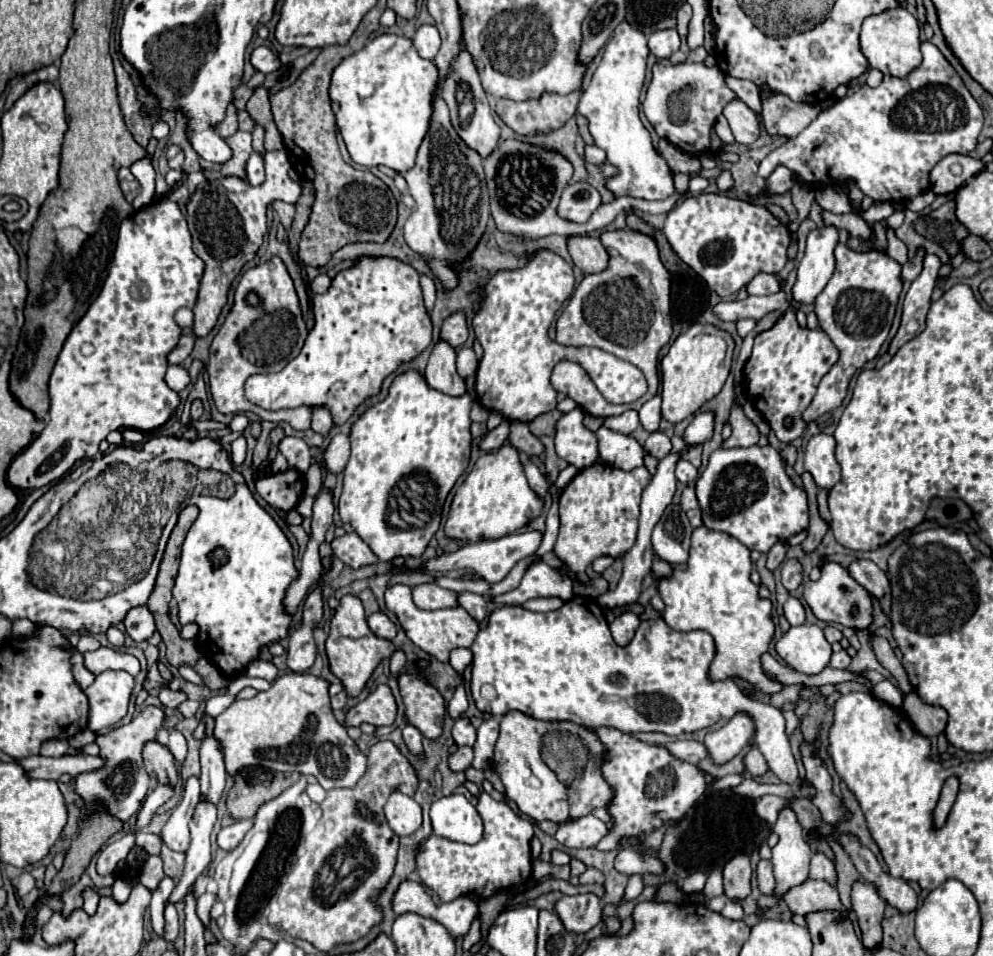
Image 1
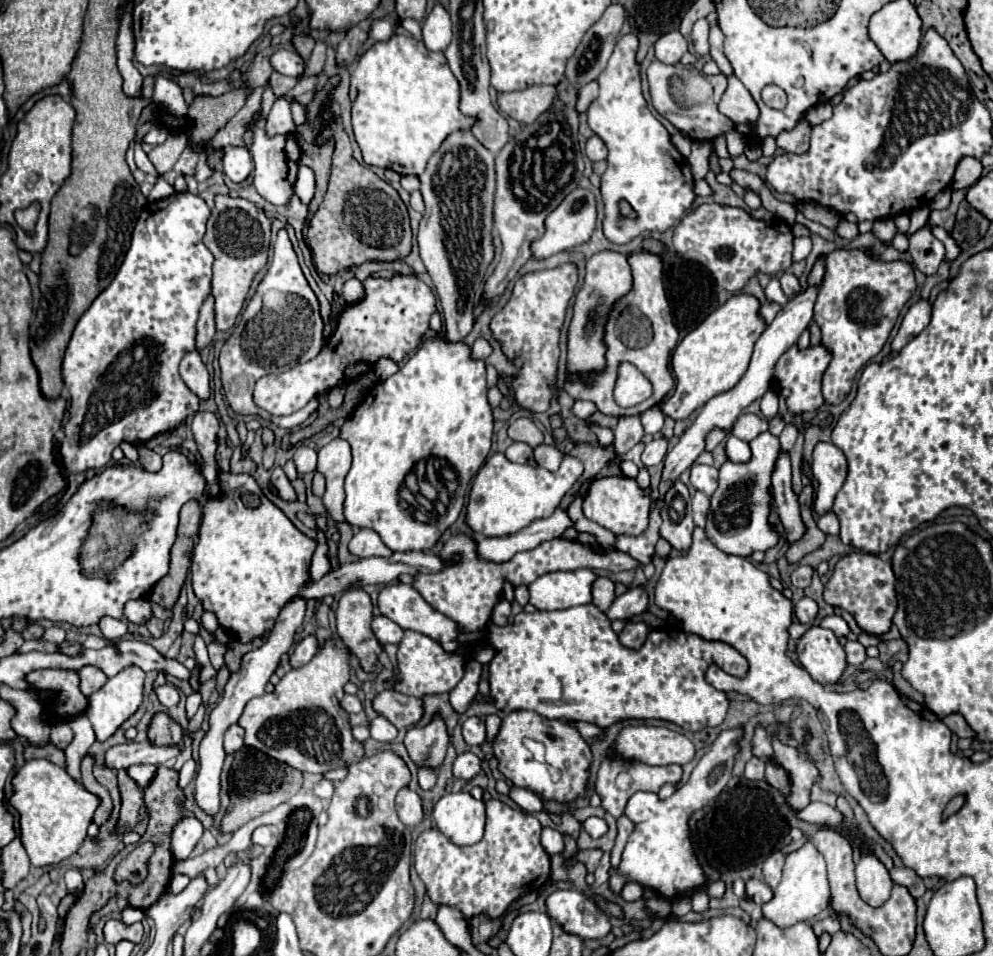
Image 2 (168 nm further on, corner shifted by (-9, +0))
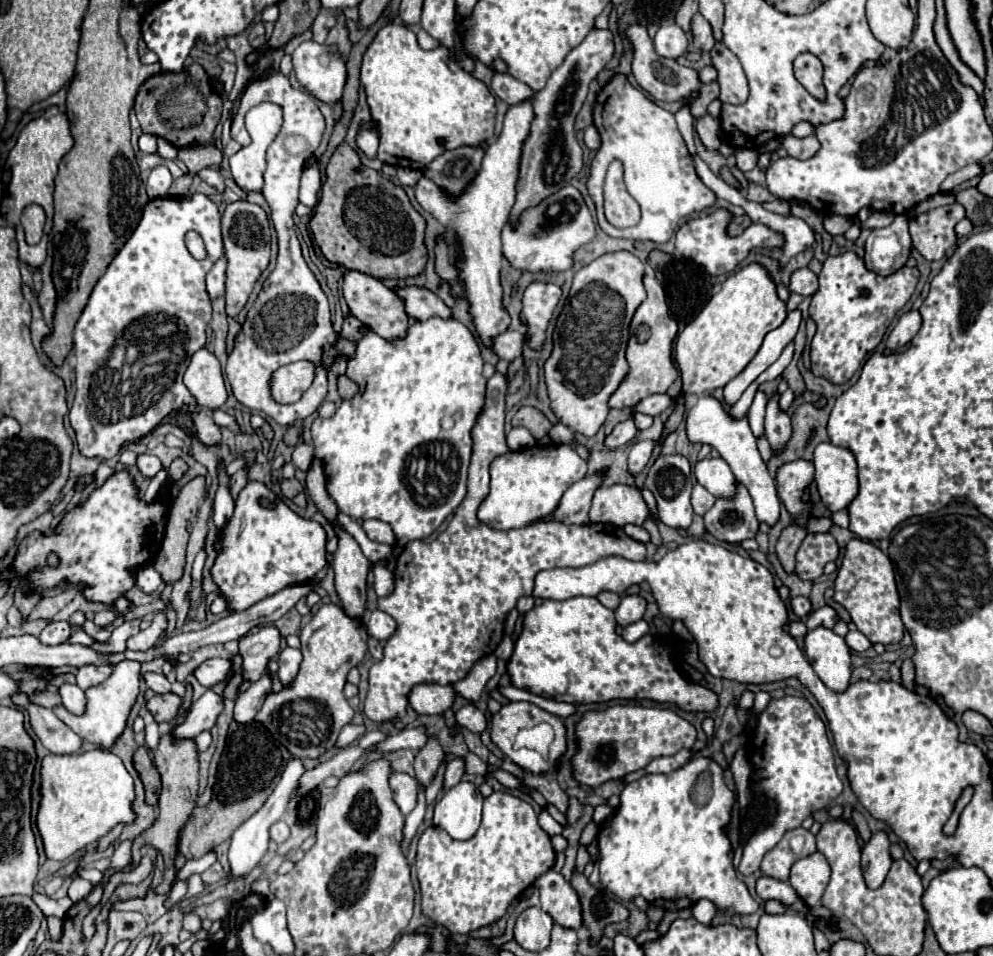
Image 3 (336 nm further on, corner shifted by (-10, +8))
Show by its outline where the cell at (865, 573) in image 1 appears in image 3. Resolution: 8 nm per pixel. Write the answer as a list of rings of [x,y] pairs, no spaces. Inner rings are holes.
[[[851,539],[845,549],[845,557],[837,571],[835,579],[835,595],[833,599],[841,603],[857,629],[871,641],[871,643],[899,643],[903,637],[903,623],[899,617],[899,593],[893,575],[891,559],[873,543],[863,539]]]

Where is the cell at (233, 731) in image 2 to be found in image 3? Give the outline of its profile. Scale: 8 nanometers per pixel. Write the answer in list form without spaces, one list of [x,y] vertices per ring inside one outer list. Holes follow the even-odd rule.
[[[265,675],[263,679],[259,679],[259,683],[253,683],[243,695],[237,697],[235,709],[233,709],[233,719],[241,725],[249,723],[255,717],[255,713],[259,711],[259,707],[263,705],[263,699],[267,697],[269,691],[271,691],[271,679],[269,679],[269,675]]]

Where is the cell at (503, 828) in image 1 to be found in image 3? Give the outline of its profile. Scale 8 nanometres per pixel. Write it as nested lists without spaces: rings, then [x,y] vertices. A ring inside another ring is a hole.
[[[497,791],[485,799],[481,827],[471,839],[455,841],[441,827],[435,825],[427,827],[421,833],[415,867],[421,887],[423,913],[429,915],[435,923],[447,927],[451,933],[467,935],[469,931],[497,923],[507,913],[511,901],[519,897],[527,887],[531,887],[539,875],[547,873],[553,867],[553,863],[555,851],[551,847],[551,839],[539,827],[537,813],[533,811],[533,807],[507,791]]]

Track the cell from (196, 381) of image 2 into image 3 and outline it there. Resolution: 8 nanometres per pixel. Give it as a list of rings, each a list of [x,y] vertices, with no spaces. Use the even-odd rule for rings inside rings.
[[[199,349],[193,353],[189,367],[183,375],[183,383],[203,407],[219,409],[227,401],[221,365],[207,349]]]

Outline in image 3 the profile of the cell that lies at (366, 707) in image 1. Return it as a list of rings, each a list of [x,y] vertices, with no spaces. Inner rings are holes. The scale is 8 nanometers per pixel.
[[[417,685],[407,695],[409,707],[419,715],[445,713],[455,699],[451,685]]]

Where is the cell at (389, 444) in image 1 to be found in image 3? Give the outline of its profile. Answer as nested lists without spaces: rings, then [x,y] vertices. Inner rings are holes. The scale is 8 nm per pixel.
[[[431,317],[427,321],[417,321],[407,329],[407,337],[401,341],[395,341],[395,343],[387,343],[385,339],[381,339],[379,335],[369,331],[357,343],[355,359],[351,359],[347,365],[347,375],[359,385],[359,393],[353,399],[343,401],[331,419],[319,417],[313,421],[313,427],[311,427],[315,457],[323,461],[323,469],[327,475],[327,491],[333,497],[333,501],[337,503],[339,511],[351,515],[353,519],[379,519],[379,521],[389,523],[393,527],[397,545],[401,545],[401,547],[405,547],[407,543],[411,543],[415,539],[425,539],[433,531],[437,531],[439,525],[447,519],[447,515],[455,507],[459,507],[467,495],[467,473],[469,473],[471,447],[473,447],[471,431],[477,425],[477,419],[485,409],[485,391],[487,391],[485,383],[487,383],[487,379],[481,373],[483,373],[483,357],[481,357],[481,349],[477,345],[477,341],[475,341],[475,335],[457,319]],[[431,463],[437,463],[435,473],[429,471]]]

